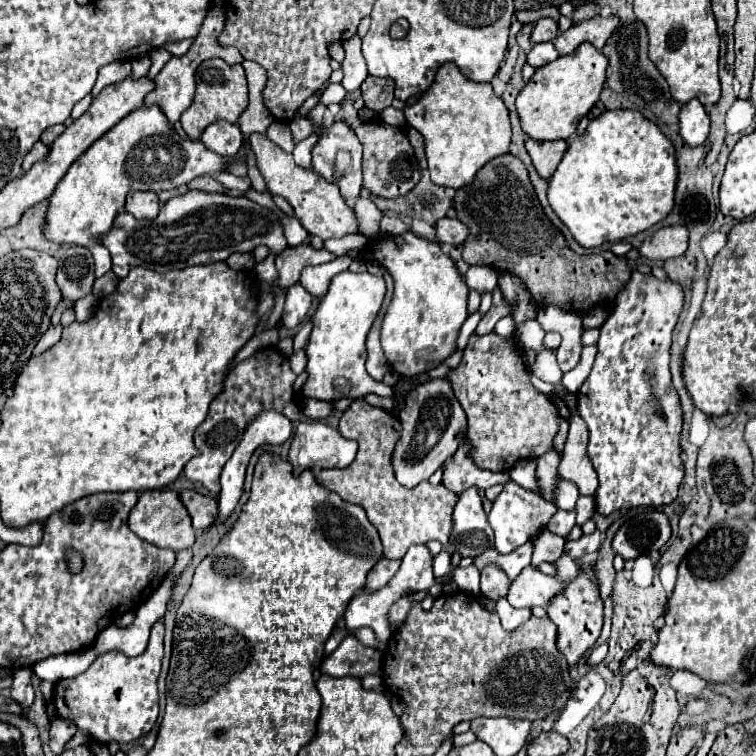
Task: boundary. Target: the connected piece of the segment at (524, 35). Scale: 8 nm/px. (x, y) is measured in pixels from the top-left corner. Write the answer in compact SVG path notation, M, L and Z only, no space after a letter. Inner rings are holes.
M526 24L526 26L524 26L520 32L518 32L518 36L516 36L516 40L518 40L518 44L520 44L520 48L522 48L524 52L530 52L530 50L532 50L530 30L532 30L532 26L530 26L530 24Z

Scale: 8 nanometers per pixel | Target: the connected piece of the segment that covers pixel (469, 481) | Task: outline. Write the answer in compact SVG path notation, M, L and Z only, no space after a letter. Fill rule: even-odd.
M468 438L462 442L462 446L458 448L458 452L446 460L444 464L444 478L442 484L448 490L454 490L456 494L462 494L466 488L470 486L478 486L480 490L486 490L494 484L506 484L510 480L508 472L488 472L488 470L480 470L476 468L476 464L470 458L470 450L472 446Z

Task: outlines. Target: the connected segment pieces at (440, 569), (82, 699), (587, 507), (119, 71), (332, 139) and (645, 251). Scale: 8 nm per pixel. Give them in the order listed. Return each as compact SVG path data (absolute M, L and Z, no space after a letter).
M442 550L436 558L434 558L434 574L436 576L444 576L444 574L450 574L454 572L454 564L452 564L452 558L446 550Z
M164 624L152 626L148 648L140 656L124 656L122 652L106 652L76 678L60 680L54 686L54 706L60 718L70 718L78 728L88 730L100 744L132 742L146 736L158 718L158 688L156 680L164 656L162 648Z
M580 496L576 502L576 512L578 512L578 518L576 518L578 524L584 524L586 520L590 520L594 514L594 498Z
M112 62L112 64L106 64L100 68L98 72L98 80L94 84L94 90L92 90L92 96L96 96L104 86L110 86L114 82L120 82L124 80L128 74L130 74L130 62Z
M342 118L336 120L330 126L330 130L324 136L320 136L318 144L312 150L312 166L328 182L336 184L346 200L358 198L358 194L362 190L362 144L356 138L354 130L346 124L346 120L342 120Z
M666 226L656 230L642 242L640 254L648 260L670 260L682 256L686 248L688 248L688 230L684 226Z

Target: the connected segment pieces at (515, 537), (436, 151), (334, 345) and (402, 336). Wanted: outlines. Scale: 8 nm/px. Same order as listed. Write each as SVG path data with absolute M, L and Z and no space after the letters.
M510 480L500 492L500 496L492 502L492 510L488 514L488 522L496 534L496 550L500 554L510 554L518 546L526 544L532 538L532 534L536 534L540 528L548 524L554 512L556 512L554 504L542 500L534 492L526 492L526 488L520 488L516 482Z
M446 62L438 68L428 92L418 102L406 106L406 120L426 142L426 158L432 182L446 188L462 188L476 178L476 172L496 156L510 152L510 114L504 102L492 92L490 84L468 80L456 64Z
M340 272L332 278L326 296L320 300L312 320L314 328L310 340L306 344L308 354L308 382L302 392L306 398L316 400L340 400L340 398L362 398L370 392L389 397L394 390L382 381L376 382L366 372L366 336L384 304L386 284L382 276L374 276L370 272L354 274Z
M412 232L382 238L380 242L370 244L364 250L364 256L368 260L380 262L394 278L394 294L392 294L390 306L384 314L384 322L382 322L382 330L380 330L380 342L382 342L388 366L400 376L414 378L418 374L426 374L428 370L444 364L444 360L456 352L456 340L458 340L460 326L468 318L468 304L466 304L468 286L462 280L452 258L440 250L438 242L422 240L422 238L414 236Z

